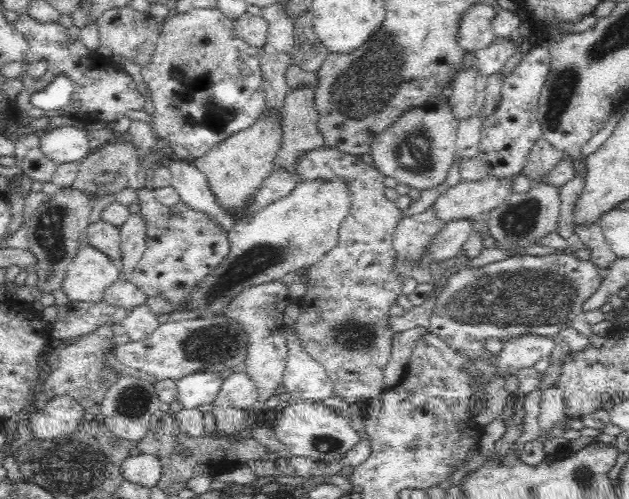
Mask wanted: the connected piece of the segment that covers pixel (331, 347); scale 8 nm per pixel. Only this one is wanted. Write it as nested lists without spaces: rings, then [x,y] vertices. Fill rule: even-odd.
[[[316,148],[305,153],[297,161],[298,181],[314,179],[345,179],[351,191],[352,209],[339,227],[338,245],[331,249],[320,261],[311,265],[308,270],[306,293],[297,298],[299,316],[293,325],[296,340],[313,360],[322,365],[333,384],[334,395],[354,401],[369,401],[378,397],[385,387],[384,368],[390,361],[394,332],[390,331],[390,308],[397,304],[402,295],[404,277],[395,273],[398,259],[393,248],[395,229],[403,213],[393,201],[384,196],[384,178],[373,165],[366,164],[359,156],[353,156],[336,148]]]

